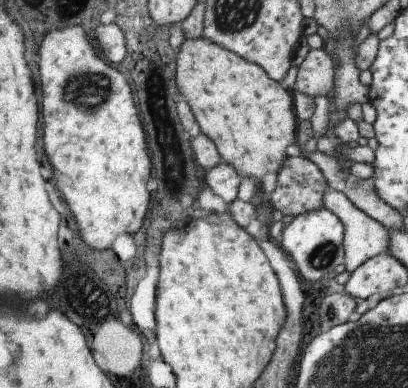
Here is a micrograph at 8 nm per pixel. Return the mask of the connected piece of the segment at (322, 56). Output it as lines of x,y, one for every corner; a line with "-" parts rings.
323,48
310,50
297,66
293,91
299,91
308,96
315,97
326,93
332,84
332,59

